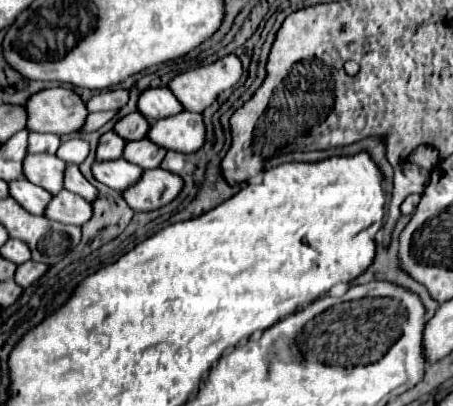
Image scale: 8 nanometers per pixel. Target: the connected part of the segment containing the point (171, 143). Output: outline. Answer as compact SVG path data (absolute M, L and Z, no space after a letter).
M182 111L176 117L154 121L148 137L166 149L196 153L206 143L206 125L202 113Z

